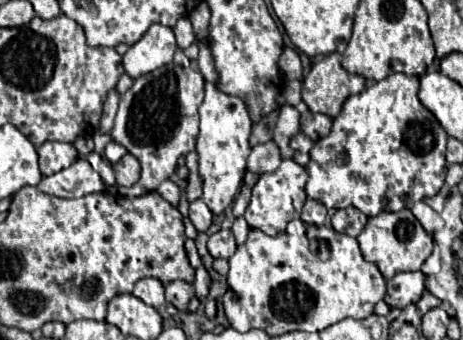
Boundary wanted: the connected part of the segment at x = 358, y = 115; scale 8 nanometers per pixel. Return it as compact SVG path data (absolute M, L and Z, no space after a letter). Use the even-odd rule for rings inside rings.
M392 73L358 95L346 99L342 113L334 119L330 135L318 139L310 151L306 195L322 201L328 209L356 207L374 217L382 211L400 211L412 207L424 197L434 197L444 185L446 175L446 131L438 119L418 99L418 77Z

